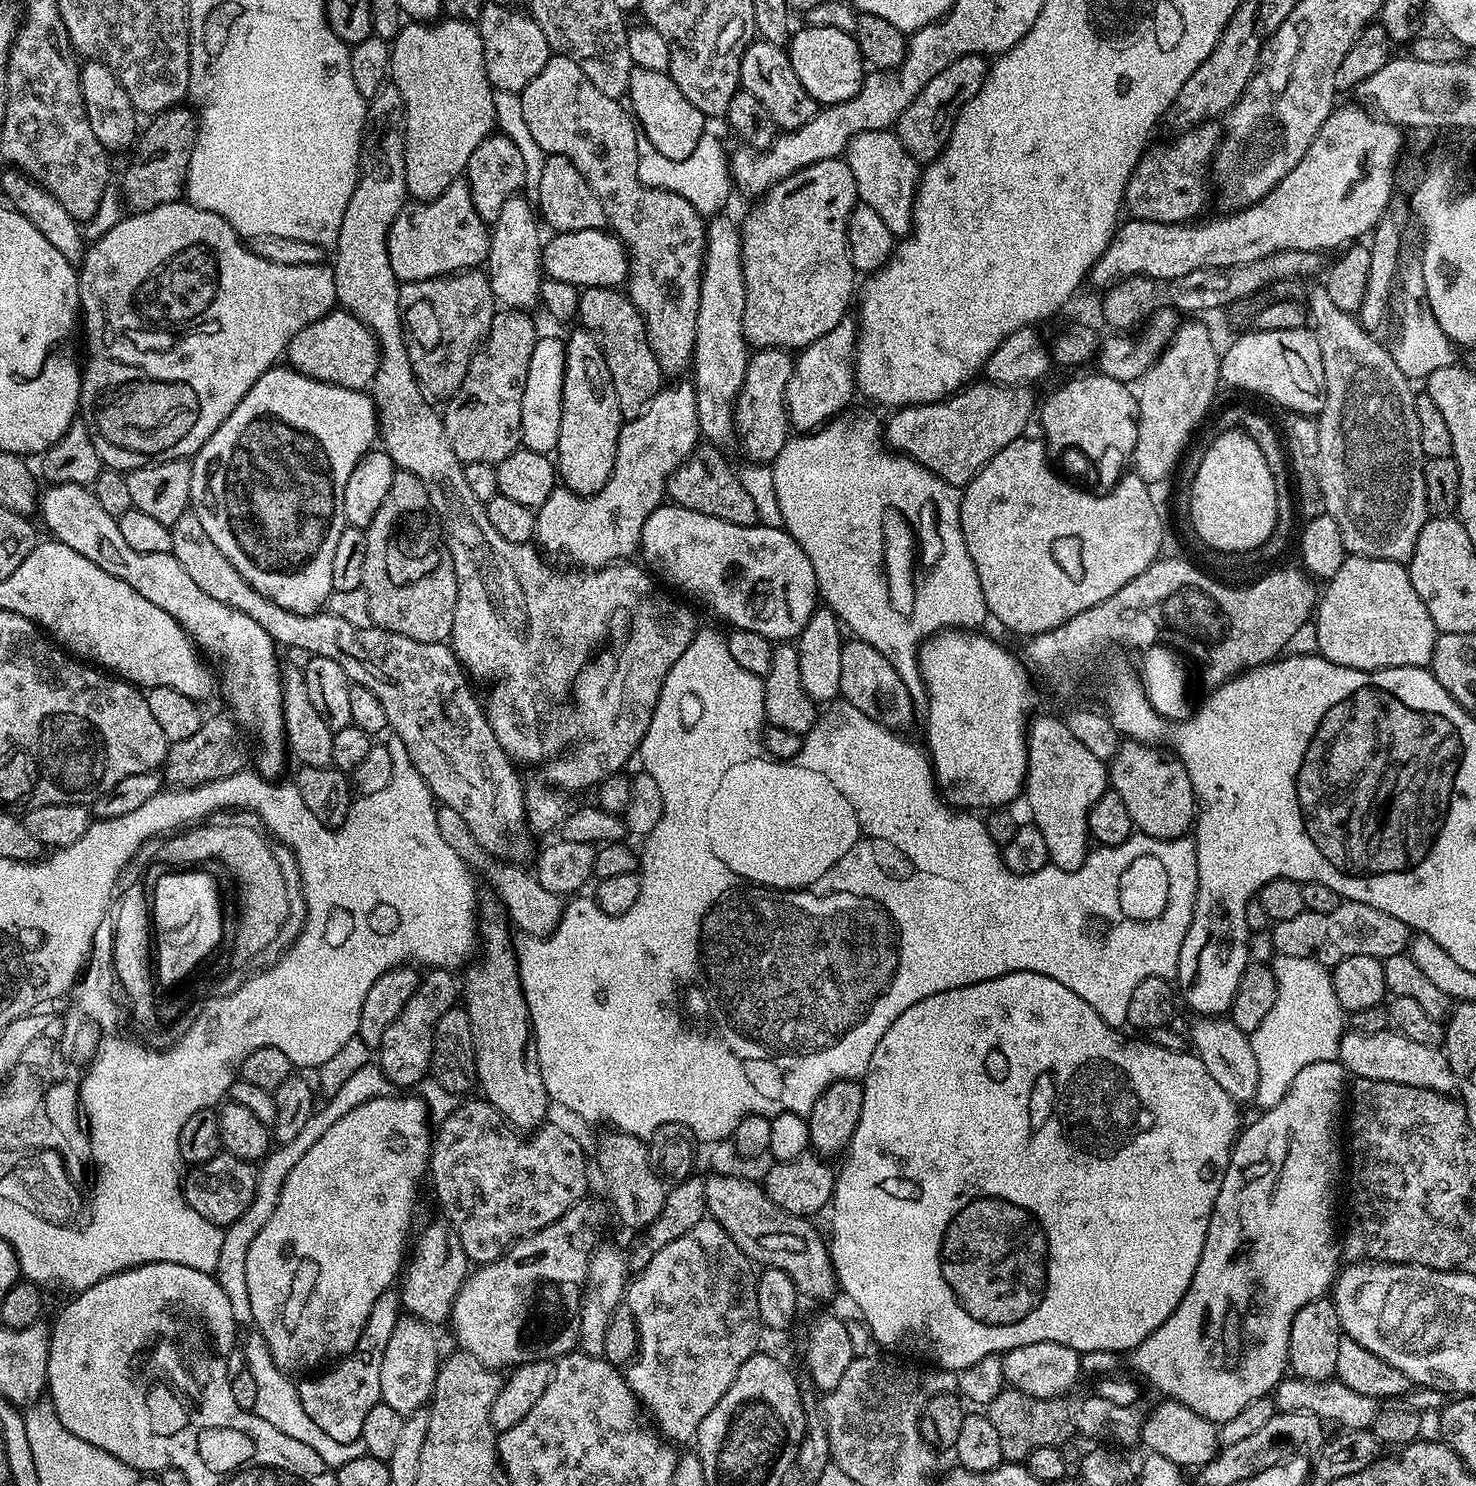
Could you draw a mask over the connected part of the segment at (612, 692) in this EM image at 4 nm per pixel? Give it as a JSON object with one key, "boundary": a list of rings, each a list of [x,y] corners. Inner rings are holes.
{"boundary":[[[384,86],[368,104],[368,118],[364,121],[364,131],[360,137],[360,173],[357,178],[357,185],[354,186],[354,192],[350,197],[350,202],[346,203],[346,212],[342,217],[341,230],[338,231],[334,245],[336,264],[333,263],[331,265],[331,270],[336,283],[336,303],[343,311],[354,314],[354,318],[362,321],[375,334],[376,341],[380,347],[380,365],[370,385],[370,395],[373,404],[376,406],[378,417],[378,440],[382,445],[383,451],[388,452],[390,458],[396,463],[397,469],[414,474],[414,478],[418,478],[422,482],[422,486],[426,488],[426,494],[430,498],[430,509],[438,521],[438,528],[442,533],[444,547],[447,548],[450,558],[454,562],[454,574],[458,578],[458,606],[454,606],[454,626],[450,637],[450,647],[453,654],[460,659],[460,664],[469,677],[476,679],[477,676],[480,680],[489,680],[492,683],[492,689],[488,692],[488,700],[486,699],[486,715],[490,726],[494,730],[494,738],[498,738],[502,750],[506,750],[506,754],[513,762],[519,762],[521,765],[523,765],[522,763],[548,764],[545,766],[544,772],[548,775],[546,780],[549,785],[555,786],[560,790],[588,787],[591,789],[593,786],[599,785],[600,781],[607,776],[617,775],[623,769],[620,767],[631,756],[633,759],[637,755],[642,738],[650,726],[650,718],[656,709],[656,703],[662,690],[662,682],[666,682],[666,674],[670,670],[670,666],[674,666],[674,662],[678,662],[678,658],[682,658],[682,650],[686,650],[686,646],[690,646],[690,642],[696,637],[698,631],[696,616],[686,605],[679,604],[676,600],[671,600],[663,592],[665,589],[639,563],[636,565],[632,564],[636,562],[617,562],[608,564],[604,568],[572,570],[576,572],[564,573],[555,572],[543,560],[545,557],[532,544],[506,542],[506,538],[502,538],[502,534],[498,534],[498,530],[494,530],[494,525],[490,522],[490,518],[486,518],[484,504],[478,502],[478,498],[474,498],[473,492],[470,491],[470,486],[466,482],[464,465],[460,463],[460,460],[454,454],[454,450],[450,446],[450,438],[446,438],[446,430],[444,429],[441,413],[437,409],[435,412],[427,404],[429,401],[426,399],[419,382],[416,381],[416,375],[410,362],[410,354],[406,350],[404,327],[400,317],[401,281],[397,280],[394,270],[390,270],[388,235],[394,218],[398,218],[398,214],[403,210],[408,199],[406,166],[404,165],[404,99],[395,86]]]}

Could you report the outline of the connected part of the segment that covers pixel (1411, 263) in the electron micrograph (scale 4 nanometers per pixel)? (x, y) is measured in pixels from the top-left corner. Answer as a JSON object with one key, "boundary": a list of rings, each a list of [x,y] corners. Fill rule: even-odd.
{"boundary":[[[1401,251],[1398,279],[1394,285],[1396,337],[1393,338],[1392,344],[1390,343],[1390,351],[1398,370],[1402,370],[1402,374],[1412,382],[1423,381],[1430,374],[1434,374],[1434,370],[1455,364],[1458,360],[1457,349],[1442,330],[1442,326],[1438,326],[1425,294],[1426,282],[1422,278],[1419,255],[1415,251]]]}

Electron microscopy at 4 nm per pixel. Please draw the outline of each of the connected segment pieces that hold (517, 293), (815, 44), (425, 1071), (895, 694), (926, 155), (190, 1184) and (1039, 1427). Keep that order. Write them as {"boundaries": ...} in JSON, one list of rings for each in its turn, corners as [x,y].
{"boundaries":[[[[521,195],[512,196],[502,206],[498,218],[492,222],[489,233],[488,258],[484,268],[491,284],[493,297],[510,310],[530,310],[532,306],[534,308],[539,303],[544,237],[542,238],[540,234],[541,225],[535,207],[530,202],[529,204],[522,199]]],[[[830,26],[803,27],[791,33],[786,51],[790,66],[794,66],[794,74],[798,74],[798,82],[802,82],[806,94],[816,99],[820,106],[841,104],[854,98],[866,75],[866,61],[857,37]]],[[[434,968],[421,979],[420,985],[416,988],[416,993],[410,998],[410,1002],[406,1002],[406,1006],[402,1006],[402,1014],[398,1014],[398,1018],[394,1018],[394,1022],[390,1022],[390,1026],[386,1026],[386,1034],[382,1034],[382,1042],[378,1049],[380,1061],[378,1067],[384,1073],[384,1077],[388,1079],[389,1085],[396,1086],[401,1084],[401,1089],[408,1090],[413,1086],[419,1085],[421,1081],[429,1075],[430,1072],[430,1054],[432,1053],[432,1043],[434,1042],[434,1026],[438,1026],[438,1018],[442,1018],[442,1014],[446,1014],[446,1010],[457,1007],[458,1004],[458,980],[456,980],[451,971],[446,968]]],[[[845,639],[842,643],[842,682],[840,696],[843,703],[858,706],[862,714],[874,718],[887,728],[900,730],[912,716],[912,696],[900,678],[901,673],[882,652],[864,640]]],[[[983,55],[958,58],[950,62],[950,66],[942,70],[942,74],[934,74],[934,78],[926,82],[926,86],[914,98],[914,102],[906,106],[906,110],[896,120],[894,131],[902,146],[906,146],[906,150],[917,162],[931,162],[939,158],[940,152],[952,136],[952,127],[962,106],[966,106],[966,102],[970,102],[970,98],[974,98],[974,94],[982,90],[989,71],[989,61]]],[[[222,1150],[214,1158],[210,1158],[204,1164],[195,1165],[187,1173],[182,1184],[186,1202],[194,1210],[198,1210],[198,1214],[202,1214],[202,1218],[206,1218],[206,1222],[221,1226],[230,1225],[245,1214],[251,1200],[258,1196],[256,1168],[255,1163],[231,1156]]],[[[1001,1390],[987,1405],[988,1421],[998,1430],[998,1442],[1002,1442],[1005,1461],[1024,1462],[1038,1446],[1059,1446],[1073,1439],[1072,1410],[1063,1399],[1034,1398],[1025,1392]]]]}

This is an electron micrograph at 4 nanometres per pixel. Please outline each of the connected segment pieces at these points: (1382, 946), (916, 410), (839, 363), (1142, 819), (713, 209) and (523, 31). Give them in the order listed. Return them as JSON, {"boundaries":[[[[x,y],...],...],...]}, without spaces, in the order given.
{"boundaries":[[[[1344,900],[1330,914],[1314,914],[1305,910],[1298,918],[1277,920],[1271,925],[1270,937],[1279,955],[1290,958],[1312,958],[1325,966],[1335,966],[1342,958],[1366,954],[1384,961],[1408,947],[1410,930],[1406,922],[1398,922],[1394,914],[1382,914],[1374,906]]],[[[991,382],[973,383],[971,386],[932,404],[912,404],[909,408],[897,408],[882,428],[882,435],[891,451],[917,460],[923,468],[928,468],[936,476],[942,477],[953,488],[963,489],[972,479],[1010,442],[1029,431],[1028,419],[1033,419],[1038,408],[1038,400],[1032,397],[1033,389],[1028,386],[1005,388],[1003,384]]],[[[846,318],[842,322],[838,322],[838,326],[834,326],[834,330],[829,330],[826,334],[822,334],[822,338],[818,338],[818,342],[803,348],[799,355],[795,357],[790,382],[786,386],[784,402],[788,405],[788,419],[791,427],[797,433],[808,434],[821,426],[827,425],[833,418],[839,417],[843,413],[840,411],[851,402],[852,392],[854,396],[857,391],[855,366],[857,331],[857,321],[852,318]]],[[[1125,739],[1116,757],[1110,761],[1110,788],[1126,805],[1133,829],[1145,836],[1159,840],[1188,836],[1198,815],[1190,774],[1186,774],[1186,766],[1175,752],[1164,746]]],[[[642,134],[637,135],[638,146],[638,178],[647,188],[661,188],[667,192],[678,194],[694,206],[701,216],[711,218],[725,211],[724,203],[728,195],[733,195],[732,170],[730,156],[724,153],[724,144],[718,137],[706,134],[698,142],[694,154],[685,160],[671,160],[654,150],[654,146]]],[[[488,2],[480,12],[478,27],[482,34],[486,74],[497,93],[519,94],[526,86],[530,86],[530,82],[534,82],[534,78],[538,78],[538,74],[542,74],[542,66],[546,66],[550,55],[542,26],[538,26],[538,22],[534,22],[527,11],[517,8]]]]}

